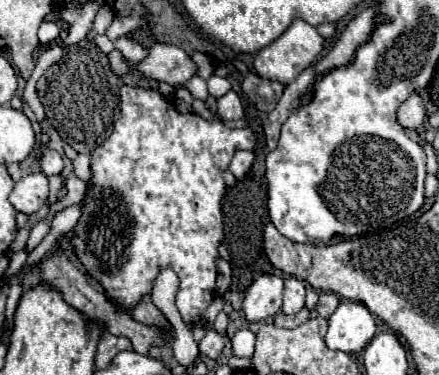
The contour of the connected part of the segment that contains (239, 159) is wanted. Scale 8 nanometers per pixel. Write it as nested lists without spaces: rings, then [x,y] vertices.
[[[237,151],[231,159],[229,169],[237,179],[241,179],[251,169],[251,165],[253,165],[253,153],[251,151]]]

